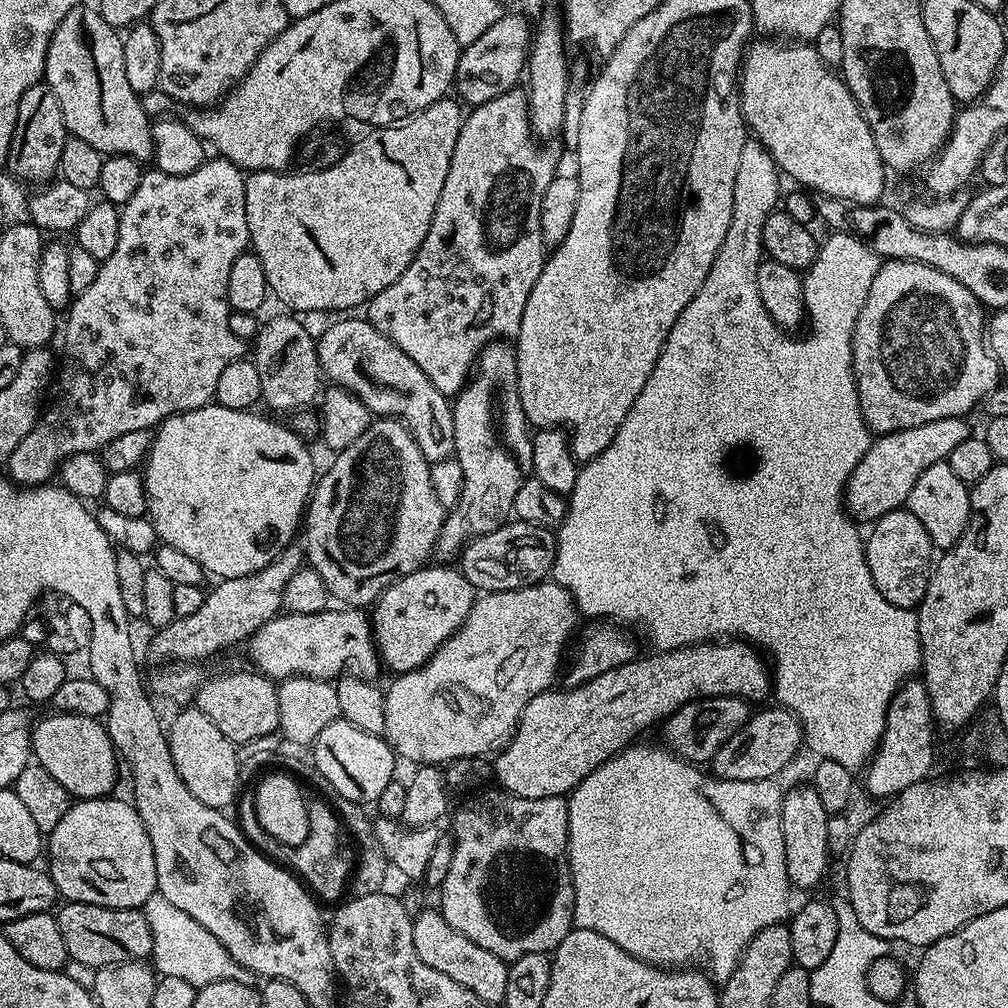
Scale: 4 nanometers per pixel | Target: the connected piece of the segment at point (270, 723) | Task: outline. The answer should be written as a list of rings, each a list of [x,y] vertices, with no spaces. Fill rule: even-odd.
[[[255,670],[249,672],[228,672],[225,676],[205,679],[197,689],[194,707],[202,710],[226,738],[241,746],[263,736],[271,736],[280,727],[278,718],[278,694],[276,684],[264,673]]]

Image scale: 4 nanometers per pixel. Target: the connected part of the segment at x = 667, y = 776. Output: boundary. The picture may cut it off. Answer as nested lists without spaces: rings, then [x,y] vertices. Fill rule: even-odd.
[[[633,743],[616,756],[611,756],[602,766],[598,766],[590,774],[586,774],[586,778],[582,778],[582,782],[573,788],[568,801],[568,865],[570,866],[570,874],[572,875],[572,885],[574,886],[574,910],[572,911],[572,923],[577,928],[585,928],[586,930],[594,930],[598,934],[602,934],[602,938],[610,938],[610,942],[614,942],[614,946],[618,946],[622,950],[626,950],[626,954],[630,954],[634,959],[640,960],[643,964],[654,964],[658,968],[666,968],[669,970],[680,970],[685,966],[702,966],[703,971],[707,973],[713,981],[723,982],[730,978],[730,974],[734,974],[734,970],[738,966],[738,962],[742,958],[742,954],[746,950],[746,946],[750,942],[750,938],[754,938],[754,934],[758,934],[760,930],[775,924],[785,923],[790,916],[790,907],[788,908],[788,892],[790,893],[790,885],[788,875],[786,874],[786,850],[782,842],[782,830],[780,829],[780,801],[782,799],[782,788],[776,785],[775,779],[771,780],[751,780],[750,782],[734,782],[733,780],[719,780],[718,777],[709,774],[703,767],[688,763],[687,760],[681,760],[679,756],[668,751],[663,746],[655,748],[652,744]]]

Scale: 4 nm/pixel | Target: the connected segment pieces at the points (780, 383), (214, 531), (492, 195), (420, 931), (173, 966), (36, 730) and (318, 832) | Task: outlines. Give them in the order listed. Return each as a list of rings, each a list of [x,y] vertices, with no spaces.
[[[749,138],[742,146],[742,162],[738,162],[738,178],[734,178],[730,230],[726,230],[726,238],[710,266],[710,274],[706,274],[706,282],[702,282],[686,310],[678,314],[658,354],[658,362],[650,378],[646,378],[646,386],[642,386],[642,394],[634,398],[634,406],[630,414],[626,414],[622,426],[618,426],[614,442],[580,468],[574,490],[566,500],[564,518],[556,532],[556,565],[552,567],[550,576],[568,590],[581,617],[609,616],[624,624],[637,624],[657,652],[686,648],[689,644],[716,642],[721,638],[739,638],[761,649],[768,648],[767,655],[770,660],[772,655],[771,663],[774,665],[774,696],[799,720],[807,751],[809,748],[817,759],[839,762],[842,766],[858,770],[858,767],[861,769],[867,765],[880,742],[894,694],[904,681],[913,679],[922,668],[917,613],[911,608],[891,605],[879,593],[865,560],[865,537],[860,536],[856,529],[859,528],[857,521],[846,514],[844,507],[844,485],[874,439],[868,423],[864,421],[852,373],[852,335],[882,257],[858,238],[843,237],[840,264],[832,268],[832,312],[816,312],[813,316],[811,313],[812,333],[801,340],[795,340],[792,337],[795,335],[779,328],[774,318],[770,318],[766,306],[762,306],[762,294],[758,294],[758,270],[764,252],[762,230],[766,226],[766,218],[782,196],[780,180],[782,173],[774,158],[759,140]]]
[[[218,403],[207,404],[204,408],[190,410],[189,412],[179,412],[173,416],[167,416],[163,422],[155,429],[152,437],[152,448],[142,465],[142,475],[144,478],[144,490],[146,492],[146,502],[148,511],[146,513],[149,520],[156,528],[156,535],[160,544],[174,546],[174,550],[182,550],[182,554],[190,554],[198,566],[204,568],[205,573],[216,575],[220,580],[230,578],[242,578],[262,570],[274,558],[278,558],[280,551],[289,547],[293,543],[292,535],[297,535],[302,524],[302,517],[308,507],[308,501],[312,494],[312,489],[318,479],[318,468],[312,461],[312,456],[308,453],[305,442],[289,425],[279,424],[276,420],[267,420],[264,416],[259,416],[259,411],[230,410],[226,406]]]
[[[523,91],[490,98],[490,102],[477,104],[469,112],[472,113],[464,116],[458,142],[454,142],[450,170],[418,254],[398,282],[386,286],[366,305],[366,319],[406,350],[418,362],[418,370],[449,398],[464,389],[483,348],[501,338],[514,338],[520,332],[526,298],[530,298],[546,259],[542,230],[536,226],[542,214],[542,194],[558,175],[555,154],[536,145],[537,137],[528,122],[528,98]]]
[[[435,907],[424,908],[412,918],[414,930],[414,950],[418,950],[418,958],[438,970],[438,974],[446,974],[446,978],[454,978],[458,986],[466,986],[466,990],[478,994],[482,1002],[490,1006],[503,1005],[506,998],[506,982],[508,981],[508,964],[498,954],[490,954],[490,950],[478,946],[478,942],[470,942],[466,934],[458,934],[450,922]]]
[[[157,894],[144,903],[142,911],[150,926],[150,934],[154,938],[150,960],[160,976],[183,978],[184,981],[193,984],[196,989],[210,982],[223,980],[242,982],[242,986],[253,986],[252,972],[238,962],[234,962],[226,946],[222,946],[222,942],[218,942],[218,938],[214,938],[214,934],[210,934],[206,926],[194,922],[194,918],[186,914],[186,910],[178,910],[178,906],[166,902],[164,896]]]
[[[56,712],[37,719],[32,725],[32,755],[57,782],[66,786],[69,797],[93,800],[107,796],[116,784],[118,753],[99,719]]]
[[[308,800],[308,817],[310,830],[306,834],[306,842],[298,847],[280,844],[258,822],[255,811],[248,810],[238,819],[238,827],[260,852],[275,858],[281,865],[287,866],[321,901],[339,901],[345,895],[354,871],[354,844],[346,831],[335,807],[324,800]]]

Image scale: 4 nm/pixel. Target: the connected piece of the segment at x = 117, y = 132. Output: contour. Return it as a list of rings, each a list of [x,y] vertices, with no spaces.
[[[81,2],[54,30],[44,63],[44,80],[54,90],[69,133],[108,156],[133,156],[147,162],[152,155],[152,124],[141,97],[130,90],[122,62],[124,41],[102,18],[99,7]]]

